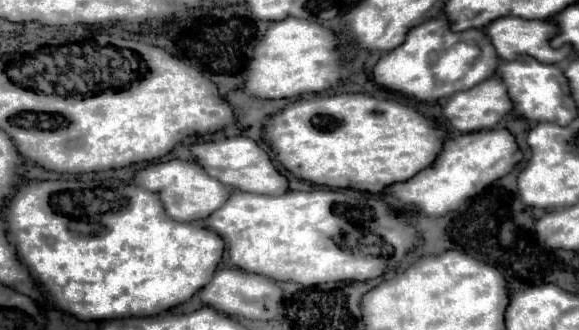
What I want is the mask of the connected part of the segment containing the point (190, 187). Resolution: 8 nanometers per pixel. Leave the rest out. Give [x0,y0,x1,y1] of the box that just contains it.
[130,160,230,222]

